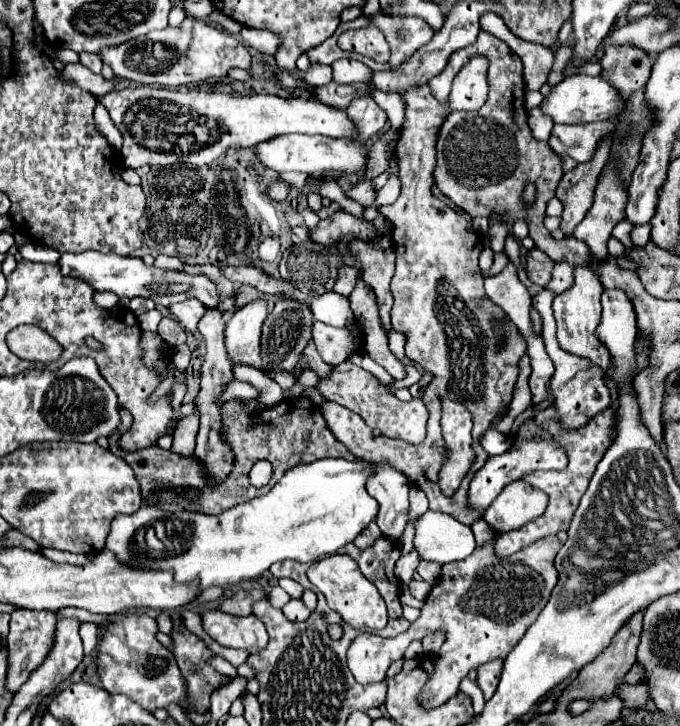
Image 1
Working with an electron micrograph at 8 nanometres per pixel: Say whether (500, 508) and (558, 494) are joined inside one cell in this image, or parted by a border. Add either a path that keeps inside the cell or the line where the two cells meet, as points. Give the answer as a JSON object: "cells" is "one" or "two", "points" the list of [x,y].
{"cells":"two","points":[[501,533],[524,527],[527,523],[543,515],[547,508],[547,493],[529,485],[529,483],[523,480]]}

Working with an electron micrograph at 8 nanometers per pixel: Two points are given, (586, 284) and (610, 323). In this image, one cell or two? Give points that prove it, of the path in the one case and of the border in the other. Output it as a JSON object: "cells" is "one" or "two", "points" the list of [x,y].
{"cells":"two","points":[[604,290],[600,298],[602,317],[596,334],[600,342],[603,343],[612,355],[613,367]]}

